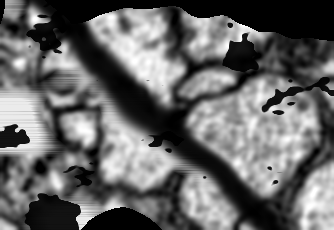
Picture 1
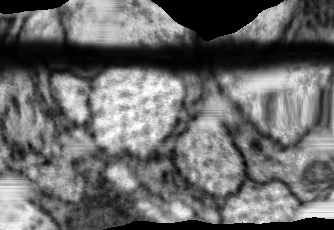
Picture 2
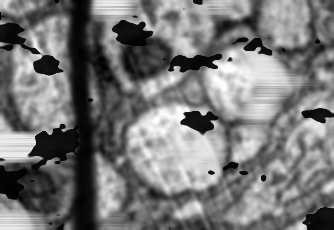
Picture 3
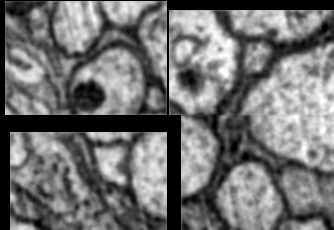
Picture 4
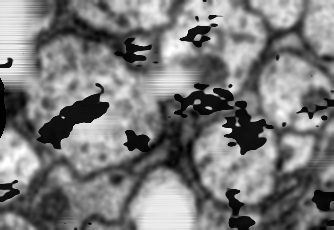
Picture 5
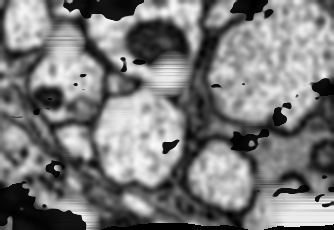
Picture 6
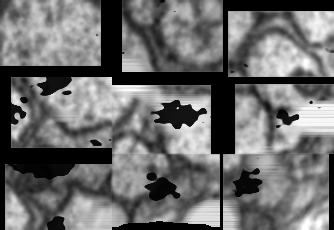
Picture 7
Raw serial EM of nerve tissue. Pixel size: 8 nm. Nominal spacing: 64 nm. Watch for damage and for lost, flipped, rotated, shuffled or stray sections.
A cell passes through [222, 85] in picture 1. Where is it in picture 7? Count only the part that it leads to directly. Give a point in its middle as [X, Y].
[145, 9]

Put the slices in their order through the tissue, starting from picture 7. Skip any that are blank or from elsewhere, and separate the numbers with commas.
7, 4, 5, 3, 2, 6, 1

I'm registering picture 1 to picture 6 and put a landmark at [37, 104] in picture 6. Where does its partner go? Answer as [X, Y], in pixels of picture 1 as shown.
[46, 84]

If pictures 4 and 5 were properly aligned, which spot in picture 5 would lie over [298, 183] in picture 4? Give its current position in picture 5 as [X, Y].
[113, 184]

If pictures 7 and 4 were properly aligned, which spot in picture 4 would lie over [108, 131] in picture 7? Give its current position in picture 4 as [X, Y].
[293, 169]

